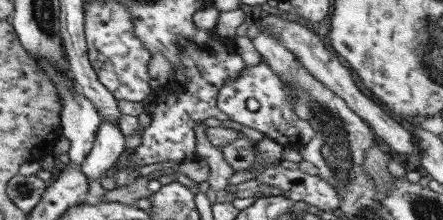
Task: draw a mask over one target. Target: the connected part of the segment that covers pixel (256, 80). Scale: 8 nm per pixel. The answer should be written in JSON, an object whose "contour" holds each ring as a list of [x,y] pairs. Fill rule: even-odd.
{"contour":[[[261,59],[259,65],[247,65],[241,75],[235,75],[235,79],[225,79],[216,103],[219,110],[227,114],[227,119],[253,127],[285,148],[302,149],[315,136],[315,129],[311,127],[311,123],[307,123],[307,120],[295,114],[292,109],[292,101],[294,101],[292,98],[291,89],[285,87],[279,75],[267,65],[265,59]],[[249,97],[259,102],[261,107],[258,111],[247,109],[246,103]]]}

